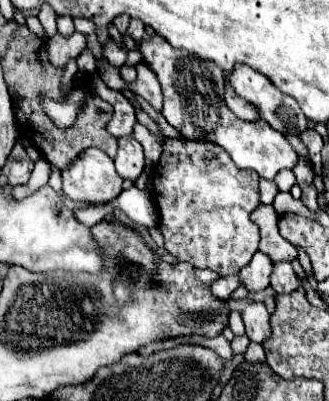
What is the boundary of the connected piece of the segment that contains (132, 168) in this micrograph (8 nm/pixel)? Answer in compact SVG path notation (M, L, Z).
M121 137L119 139L119 151L115 157L115 167L117 173L123 179L131 179L135 181L141 171L143 171L143 147L139 145L139 141L135 141L133 137Z

